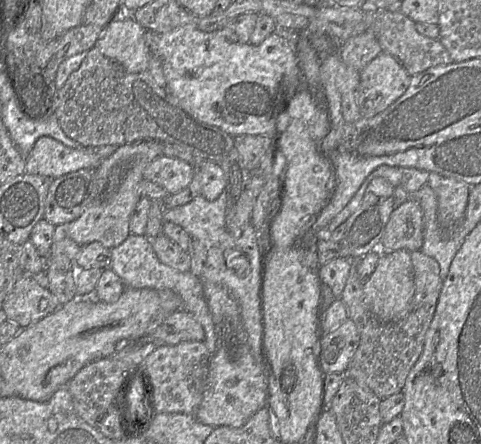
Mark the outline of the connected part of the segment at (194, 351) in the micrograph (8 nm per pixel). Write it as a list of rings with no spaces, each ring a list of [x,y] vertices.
[[[183,341],[157,347],[136,368],[136,374],[149,386],[148,398],[153,412],[194,414],[205,390],[211,354],[204,341]]]

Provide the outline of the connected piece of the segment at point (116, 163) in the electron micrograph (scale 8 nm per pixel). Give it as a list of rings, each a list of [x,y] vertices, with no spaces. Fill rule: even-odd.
[[[142,140],[139,142],[134,142],[134,143],[124,144],[124,145],[118,146],[116,148],[116,150],[111,155],[102,159],[100,165],[97,168],[93,169],[91,202],[88,204],[88,206],[86,207],[84,212],[81,214],[81,216],[79,216],[77,219],[75,219],[71,222],[55,226],[53,242],[52,242],[52,245],[50,247],[49,255],[46,259],[44,259],[45,260],[45,268],[46,268],[46,262],[52,262],[52,265],[56,266],[57,269],[59,269],[60,263],[74,264],[75,260],[76,260],[77,256],[79,255],[79,253],[81,252],[81,250],[86,245],[88,245],[92,242],[100,242],[104,247],[111,250],[112,248],[119,246],[128,237],[128,235],[130,234],[130,230],[129,230],[130,217],[131,217],[131,214],[133,213],[138,201],[140,200],[139,185],[142,182],[142,180],[144,179],[143,171],[150,162],[152,162],[155,158],[163,155],[163,146],[164,146],[164,144],[160,141]]]

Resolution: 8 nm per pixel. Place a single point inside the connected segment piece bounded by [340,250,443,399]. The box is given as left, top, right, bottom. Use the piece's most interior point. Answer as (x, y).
(387, 351)

